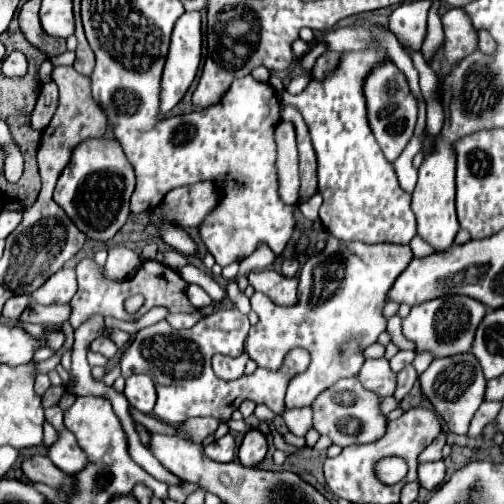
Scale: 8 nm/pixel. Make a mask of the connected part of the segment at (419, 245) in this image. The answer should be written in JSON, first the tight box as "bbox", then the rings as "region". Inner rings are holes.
{"bbox":[410,235,434,257],"region":[[[416,235],[410,242],[414,257],[424,257],[434,252],[434,249],[426,243],[419,235]]]}

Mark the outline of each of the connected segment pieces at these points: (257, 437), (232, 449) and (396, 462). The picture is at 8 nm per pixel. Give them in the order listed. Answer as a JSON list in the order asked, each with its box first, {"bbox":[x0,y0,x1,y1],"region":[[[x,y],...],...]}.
[{"bbox":[238,430,268,466],"region":[[[248,430],[238,450],[238,458],[244,466],[258,466],[266,456],[266,450],[268,450],[266,436],[260,430]]]},{"bbox":[204,434,236,462],"region":[[[226,434],[224,438],[208,444],[204,454],[214,462],[232,462],[236,458],[236,444],[232,434]]]},{"bbox":[374,456,408,484],"region":[[[386,456],[384,460],[380,460],[380,462],[374,466],[374,470],[376,470],[378,480],[382,480],[382,484],[396,484],[396,482],[400,482],[400,480],[406,476],[406,472],[408,472],[406,460],[402,460],[402,458],[392,458],[392,456]]]}]

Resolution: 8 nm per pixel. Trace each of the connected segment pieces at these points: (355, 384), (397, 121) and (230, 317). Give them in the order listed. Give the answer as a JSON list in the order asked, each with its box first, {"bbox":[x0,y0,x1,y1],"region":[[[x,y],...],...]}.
[{"bbox":[312,378,388,446],"region":[[[344,378],[324,390],[316,402],[312,404],[314,410],[314,428],[320,434],[326,434],[332,438],[338,446],[350,446],[350,444],[370,444],[374,440],[380,440],[386,432],[388,418],[380,410],[380,396],[374,392],[362,388],[358,378]]]},{"bbox":[364,62,418,162],"region":[[[388,62],[380,68],[374,68],[370,72],[370,76],[366,78],[364,90],[366,90],[370,128],[376,136],[376,142],[380,144],[386,160],[394,162],[402,154],[404,146],[408,144],[408,140],[414,134],[414,124],[416,124],[416,116],[418,116],[416,98],[410,94],[404,74],[392,62]]]},{"bbox":[120,308,310,426],"region":[[[236,308],[212,312],[210,316],[202,318],[196,326],[188,330],[176,330],[166,320],[160,320],[140,330],[128,344],[120,360],[122,376],[128,378],[132,374],[146,374],[152,378],[158,392],[154,414],[170,426],[180,426],[184,420],[198,416],[216,416],[228,420],[244,400],[252,400],[254,404],[266,404],[276,416],[282,416],[286,408],[284,406],[286,384],[290,384],[290,380],[296,374],[304,372],[310,364],[310,354],[304,348],[290,350],[286,354],[284,366],[278,372],[256,368],[252,376],[242,376],[234,382],[220,380],[212,372],[210,358],[214,354],[226,356],[242,354],[248,330],[250,330],[248,316],[240,314]]]}]

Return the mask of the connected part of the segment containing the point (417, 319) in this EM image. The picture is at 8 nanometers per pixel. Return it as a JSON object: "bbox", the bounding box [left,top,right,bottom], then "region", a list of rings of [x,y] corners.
{"bbox":[402,296,486,358],"region":[[[442,296],[434,298],[426,304],[418,304],[410,310],[410,314],[402,320],[402,334],[408,340],[416,342],[416,352],[430,350],[436,358],[440,356],[454,356],[468,352],[474,340],[474,332],[482,318],[486,316],[484,304],[468,296]]]}

